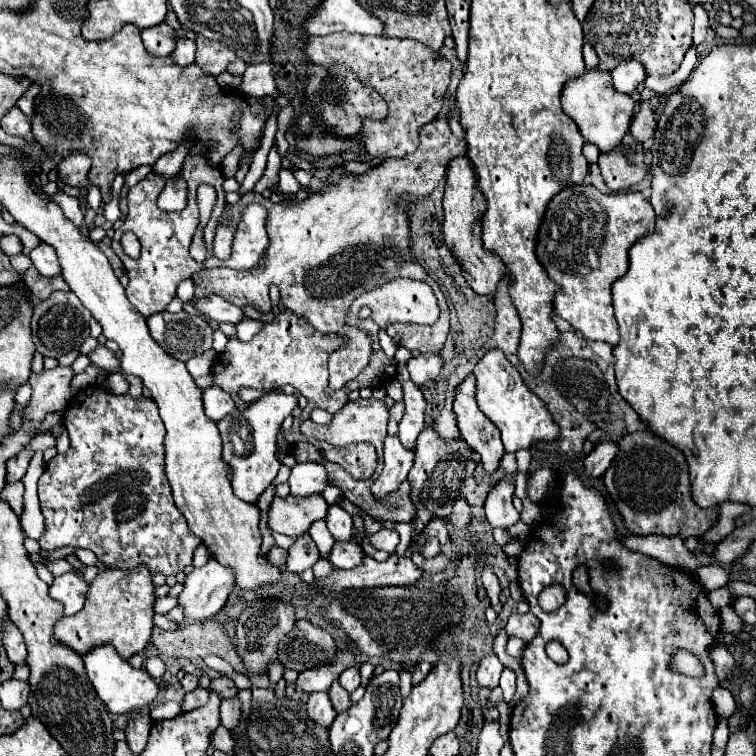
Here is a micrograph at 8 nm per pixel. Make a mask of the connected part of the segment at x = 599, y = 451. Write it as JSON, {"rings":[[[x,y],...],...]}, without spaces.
{"rings":[[[603,441],[599,445],[595,445],[595,449],[585,457],[585,475],[587,477],[601,477],[605,473],[605,469],[611,465],[613,457],[617,453],[617,445],[613,441]]]}

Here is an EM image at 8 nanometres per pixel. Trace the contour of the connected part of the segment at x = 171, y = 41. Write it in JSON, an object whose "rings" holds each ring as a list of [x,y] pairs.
{"rings":[[[159,23],[155,27],[143,29],[141,31],[141,39],[145,49],[153,55],[153,57],[167,57],[173,47],[175,47],[175,31],[167,25],[167,23]]]}

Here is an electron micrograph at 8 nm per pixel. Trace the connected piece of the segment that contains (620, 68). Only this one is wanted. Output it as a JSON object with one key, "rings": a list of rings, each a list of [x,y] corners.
{"rings":[[[625,61],[617,65],[613,71],[613,87],[621,93],[633,93],[639,83],[645,81],[645,69],[641,67],[639,61]]]}

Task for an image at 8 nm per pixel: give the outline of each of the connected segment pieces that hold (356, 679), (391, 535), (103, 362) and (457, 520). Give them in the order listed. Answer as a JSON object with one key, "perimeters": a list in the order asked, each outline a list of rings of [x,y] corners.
{"perimeters":[[[[347,667],[341,675],[339,675],[339,683],[345,691],[355,691],[361,685],[361,677],[359,677],[359,669],[357,667]]],[[[379,529],[377,533],[367,537],[373,549],[383,549],[387,553],[395,553],[395,547],[399,545],[399,533],[395,529]]],[[[97,345],[97,349],[91,351],[87,357],[91,359],[91,363],[95,363],[97,367],[103,367],[107,371],[117,371],[119,369],[119,359],[105,345]]],[[[457,499],[455,507],[453,507],[453,515],[449,517],[451,523],[455,527],[466,527],[471,521],[471,509],[469,509],[469,503],[463,501],[463,499]]]]}

